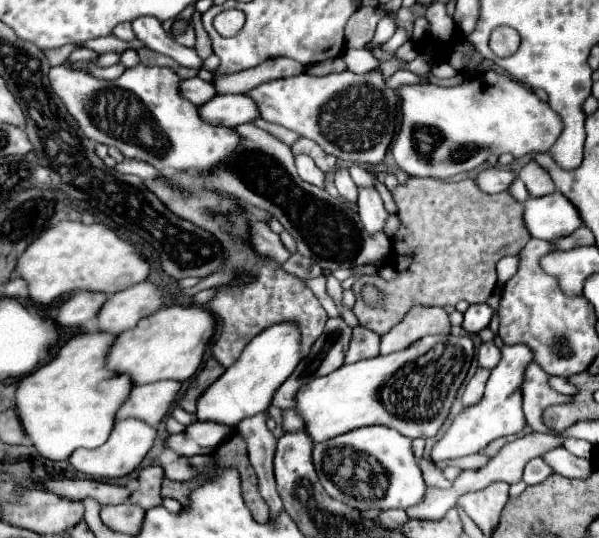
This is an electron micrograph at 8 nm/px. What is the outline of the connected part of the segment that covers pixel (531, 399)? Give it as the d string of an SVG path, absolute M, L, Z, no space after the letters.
M532 362L528 366L526 378L524 378L524 386L522 386L522 394L524 394L524 414L526 414L526 422L532 428L532 432L560 437L558 432L544 425L542 414L548 406L572 402L572 396L566 396L566 394L556 392L548 384L548 378L550 376L536 362Z

